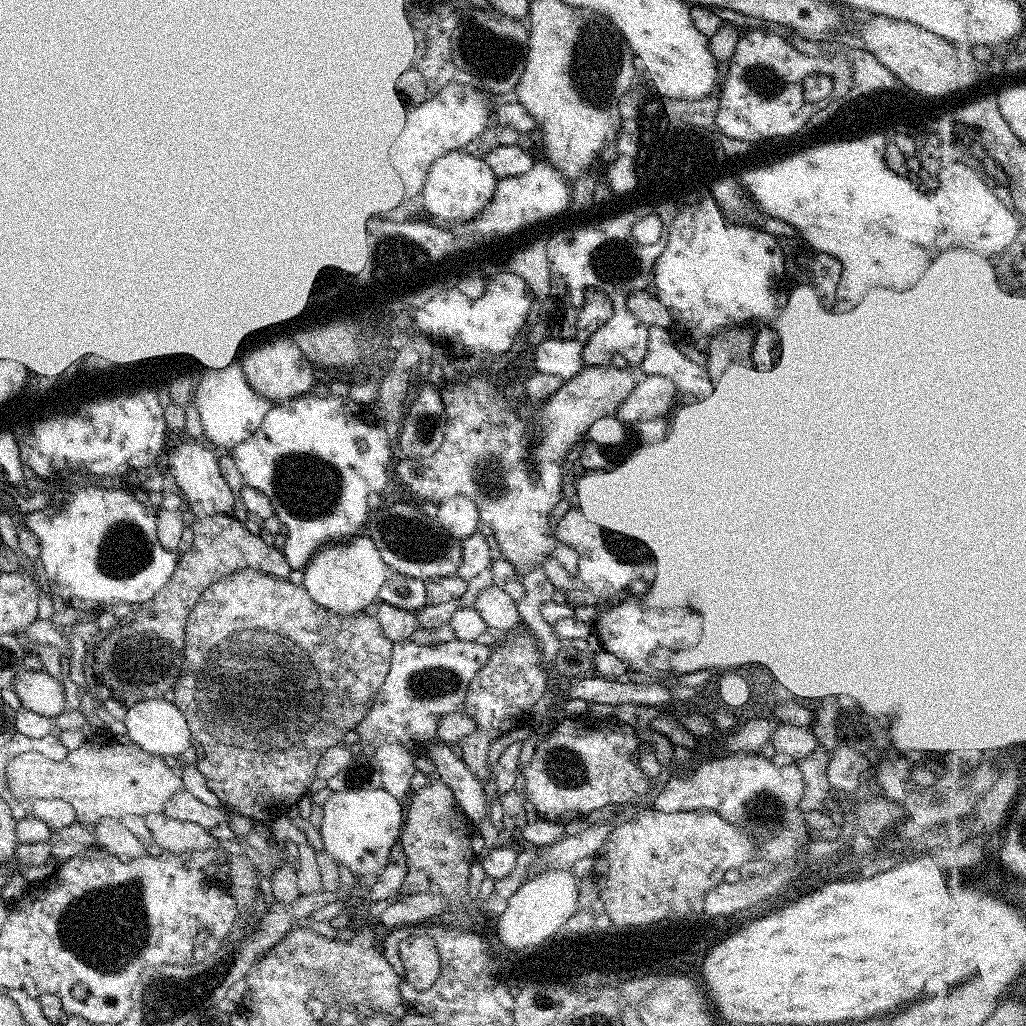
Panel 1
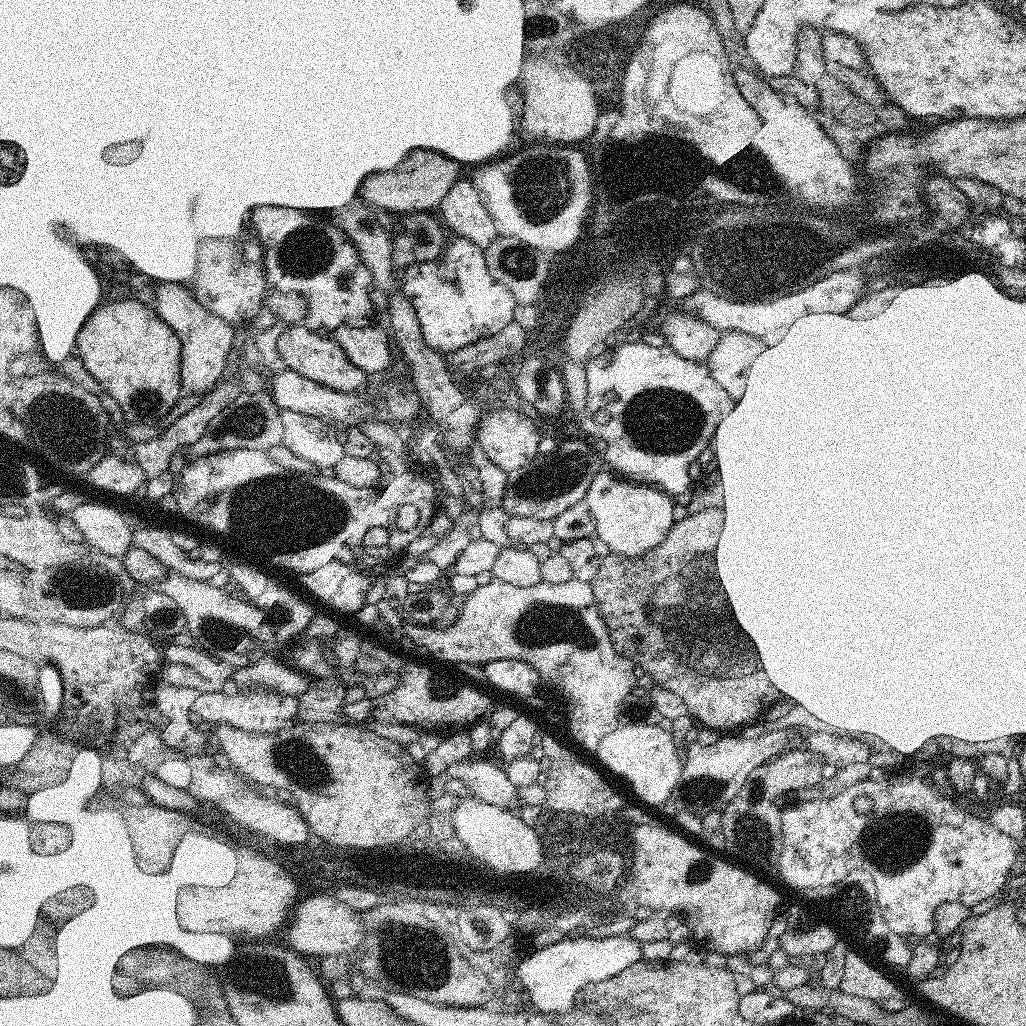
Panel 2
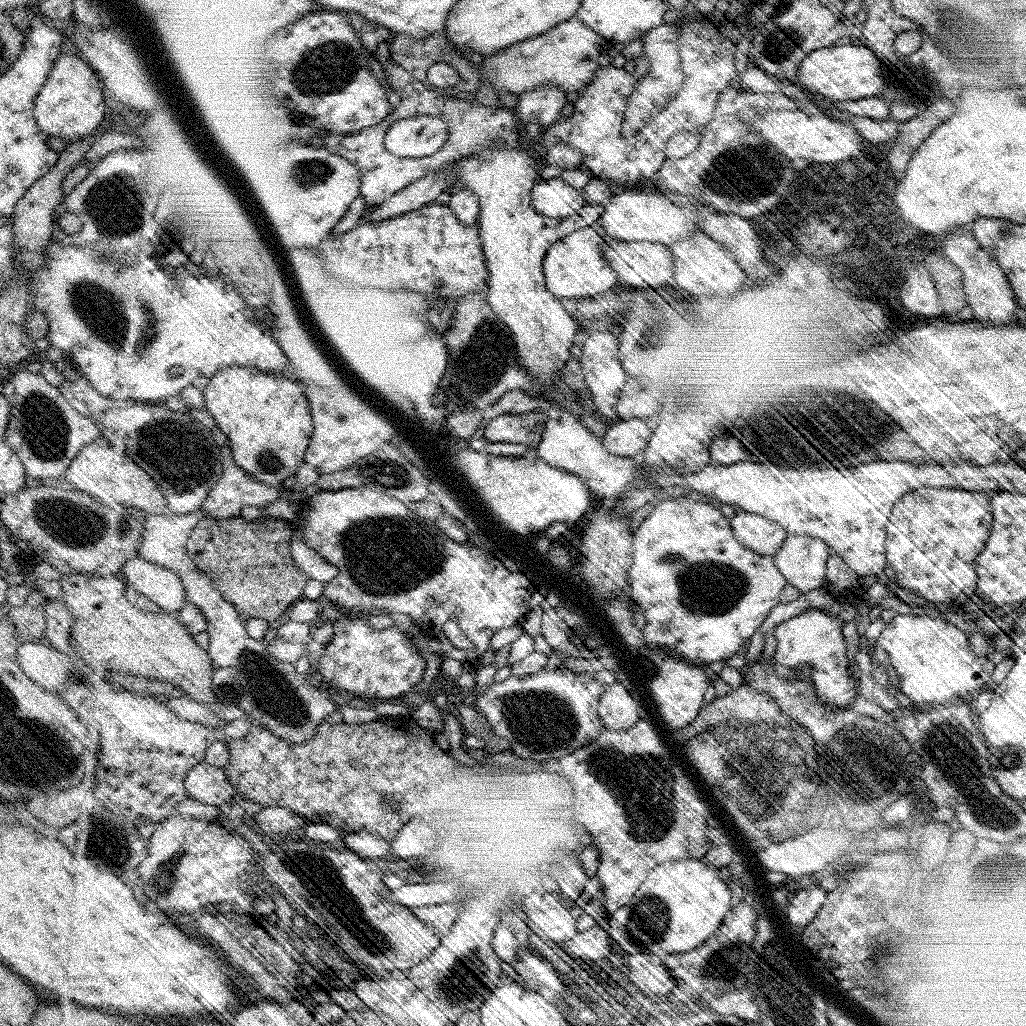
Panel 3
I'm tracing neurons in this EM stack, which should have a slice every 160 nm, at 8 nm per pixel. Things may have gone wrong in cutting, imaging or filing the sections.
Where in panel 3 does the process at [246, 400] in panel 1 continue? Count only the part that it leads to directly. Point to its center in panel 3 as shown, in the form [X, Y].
[804, 562]

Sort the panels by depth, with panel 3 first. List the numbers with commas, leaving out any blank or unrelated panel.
3, 2, 1

